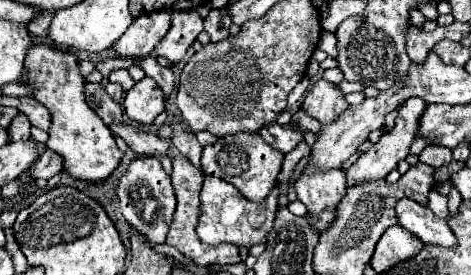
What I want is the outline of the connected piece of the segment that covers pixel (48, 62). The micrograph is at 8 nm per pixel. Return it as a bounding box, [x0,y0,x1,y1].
[24,42,122,182]

